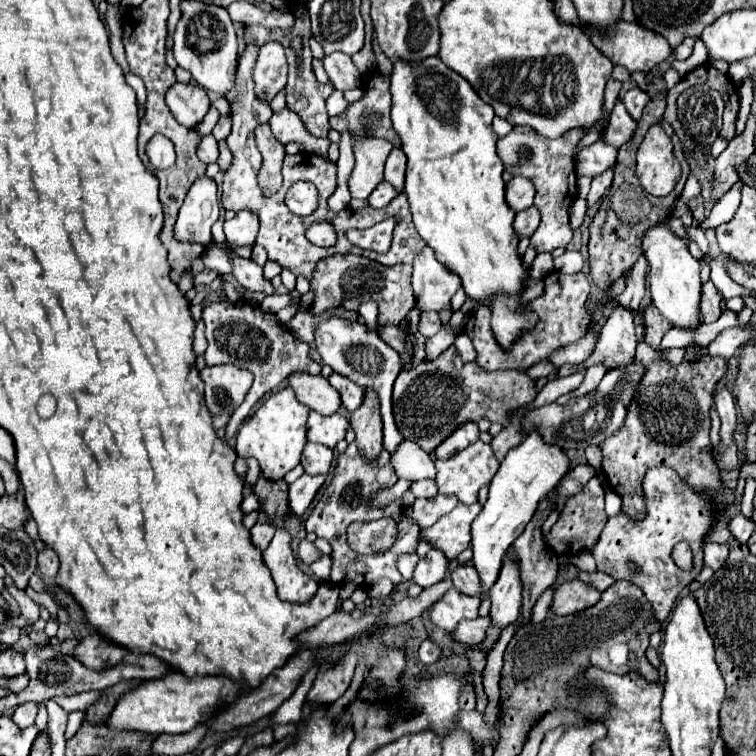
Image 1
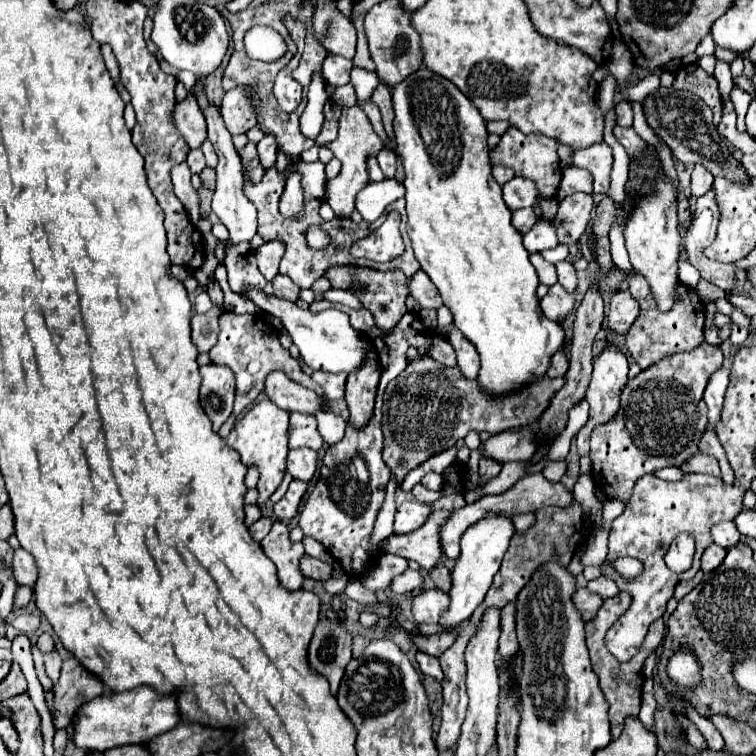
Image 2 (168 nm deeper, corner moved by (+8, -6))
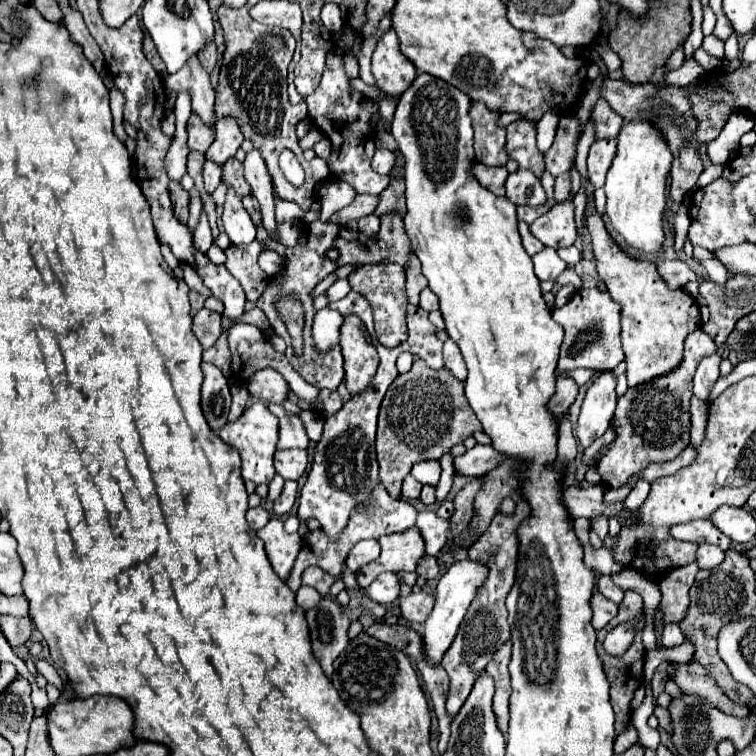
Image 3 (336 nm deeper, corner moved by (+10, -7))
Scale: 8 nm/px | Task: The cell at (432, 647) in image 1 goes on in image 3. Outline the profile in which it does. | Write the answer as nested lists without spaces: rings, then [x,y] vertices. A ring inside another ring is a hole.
[[[420,661],[418,669],[422,673],[424,685],[432,697],[434,703],[434,711],[438,717],[438,725],[440,725],[440,741],[438,741],[438,751],[444,753],[446,745],[448,745],[448,737],[450,737],[450,721],[452,717],[446,715],[444,703],[446,703],[446,693],[448,693],[448,675],[444,671],[444,667],[440,665],[432,665],[428,661]]]

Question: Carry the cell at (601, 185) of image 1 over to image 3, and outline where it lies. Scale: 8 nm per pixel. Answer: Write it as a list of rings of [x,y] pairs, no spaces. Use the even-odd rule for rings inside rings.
[[[560,201],[550,207],[548,213],[530,225],[534,237],[538,237],[546,247],[560,249],[574,245],[578,231],[574,219],[574,201]]]

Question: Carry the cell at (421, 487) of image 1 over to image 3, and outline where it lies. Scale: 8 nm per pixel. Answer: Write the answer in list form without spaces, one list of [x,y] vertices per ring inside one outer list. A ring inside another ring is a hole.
[[[408,475],[408,477],[404,479],[404,485],[402,485],[402,495],[404,495],[406,499],[410,499],[410,501],[418,501],[420,489],[422,489],[422,483],[418,483],[412,475]]]

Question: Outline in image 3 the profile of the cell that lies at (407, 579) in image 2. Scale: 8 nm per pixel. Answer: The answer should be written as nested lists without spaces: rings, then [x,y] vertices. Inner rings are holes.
[[[382,573],[378,579],[366,589],[366,595],[380,605],[390,605],[400,595],[400,579],[396,573]]]

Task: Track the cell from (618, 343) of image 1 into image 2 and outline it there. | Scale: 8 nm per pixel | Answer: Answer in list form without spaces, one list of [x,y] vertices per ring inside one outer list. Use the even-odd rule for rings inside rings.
[[[606,346],[600,356],[594,360],[594,372],[592,372],[592,382],[588,386],[588,392],[586,392],[586,402],[590,404],[590,418],[588,422],[580,428],[580,432],[576,434],[576,444],[578,444],[578,452],[580,454],[586,454],[590,450],[588,446],[588,438],[590,438],[590,432],[598,426],[598,424],[604,424],[604,422],[610,422],[610,418],[616,414],[616,410],[620,408],[620,394],[624,390],[628,382],[628,360],[626,356],[616,348],[616,346]]]

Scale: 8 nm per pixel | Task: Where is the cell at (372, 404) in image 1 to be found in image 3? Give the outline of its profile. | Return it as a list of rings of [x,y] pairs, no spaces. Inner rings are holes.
[[[344,317],[342,325],[342,355],[344,355],[344,385],[350,395],[362,393],[374,379],[378,353],[364,323],[356,317]]]

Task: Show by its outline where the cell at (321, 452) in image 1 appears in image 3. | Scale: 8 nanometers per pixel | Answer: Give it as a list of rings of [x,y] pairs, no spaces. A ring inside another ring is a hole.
[[[288,449],[288,451],[276,451],[274,455],[274,467],[276,473],[284,479],[300,479],[306,471],[308,455],[300,449]]]

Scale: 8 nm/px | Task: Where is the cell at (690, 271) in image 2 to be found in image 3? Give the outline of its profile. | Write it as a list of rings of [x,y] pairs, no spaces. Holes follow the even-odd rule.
[[[682,205],[680,211],[676,213],[674,217],[674,229],[676,229],[676,241],[674,241],[674,253],[680,253],[682,251],[682,241],[686,241],[686,229],[690,225],[690,213],[688,209]]]

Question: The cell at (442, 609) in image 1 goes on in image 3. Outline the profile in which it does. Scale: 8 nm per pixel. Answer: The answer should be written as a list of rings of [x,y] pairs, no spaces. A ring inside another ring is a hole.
[[[428,591],[410,593],[400,599],[402,617],[412,623],[424,623],[428,619],[432,607],[434,607],[434,595]]]

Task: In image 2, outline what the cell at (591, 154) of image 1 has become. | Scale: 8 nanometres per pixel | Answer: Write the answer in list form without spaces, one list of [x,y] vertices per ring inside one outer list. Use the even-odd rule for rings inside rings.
[[[606,142],[574,152],[572,164],[578,168],[586,168],[594,176],[594,192],[606,194],[612,168],[612,150]]]

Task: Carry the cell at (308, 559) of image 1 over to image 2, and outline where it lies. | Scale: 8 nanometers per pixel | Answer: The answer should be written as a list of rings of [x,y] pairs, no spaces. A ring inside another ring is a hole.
[[[308,554],[302,556],[300,560],[300,570],[306,578],[312,578],[312,580],[318,580],[318,582],[326,582],[330,576],[332,576],[332,566],[318,560],[318,558],[312,558]]]

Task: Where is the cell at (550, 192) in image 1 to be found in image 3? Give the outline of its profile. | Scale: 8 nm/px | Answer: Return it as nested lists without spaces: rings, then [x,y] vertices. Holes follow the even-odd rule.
[[[518,119],[506,127],[506,153],[518,163],[520,169],[532,171],[542,177],[546,165],[544,155],[536,147],[536,125],[528,119]]]

